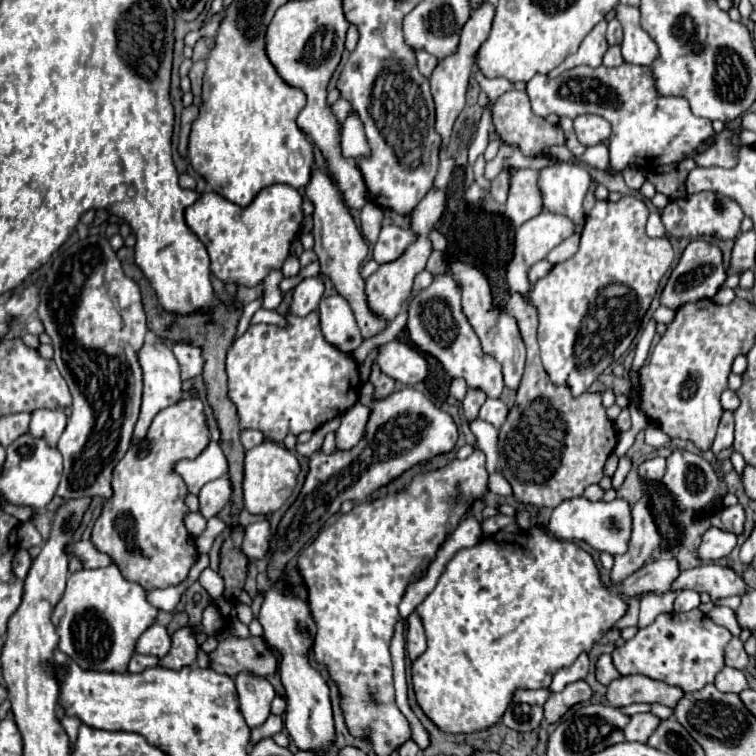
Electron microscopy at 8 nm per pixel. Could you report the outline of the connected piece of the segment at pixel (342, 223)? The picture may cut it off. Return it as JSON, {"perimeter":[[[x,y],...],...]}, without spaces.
{"perimeter":[[[314,170],[314,174],[312,174],[312,180],[308,184],[308,198],[314,204],[314,214],[312,214],[314,216],[314,230],[312,230],[312,234],[316,240],[314,252],[318,254],[318,260],[320,260],[320,272],[322,272],[322,276],[330,278],[336,292],[348,300],[348,304],[356,316],[358,328],[362,332],[362,338],[368,340],[368,338],[380,334],[388,326],[388,320],[384,320],[382,316],[378,316],[370,310],[368,298],[366,298],[366,280],[360,276],[360,266],[366,258],[368,246],[366,246],[354,218],[350,216],[346,204],[342,202],[338,188],[320,170]]]}

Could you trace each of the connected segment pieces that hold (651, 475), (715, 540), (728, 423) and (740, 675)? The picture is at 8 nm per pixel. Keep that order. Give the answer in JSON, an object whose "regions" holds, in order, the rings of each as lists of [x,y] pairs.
{"regions":[[[[656,456],[656,458],[650,458],[650,460],[646,460],[646,462],[642,462],[640,466],[638,466],[638,476],[640,476],[640,480],[654,480],[654,482],[658,482],[658,480],[662,480],[662,476],[664,476],[664,468],[666,468],[666,460],[664,458],[660,458],[660,456]]],[[[712,526],[702,536],[700,558],[702,560],[720,560],[720,558],[728,556],[734,550],[736,540],[738,540],[738,536],[734,532]]],[[[726,410],[720,420],[720,426],[718,426],[718,432],[716,432],[716,438],[712,444],[712,452],[718,454],[720,450],[732,446],[732,442],[734,442],[734,414],[730,410]]],[[[724,666],[718,674],[716,674],[716,680],[714,680],[716,688],[720,692],[742,692],[744,688],[748,688],[748,682],[746,682],[746,676],[742,670],[736,670],[736,668],[730,668],[730,666]]]]}

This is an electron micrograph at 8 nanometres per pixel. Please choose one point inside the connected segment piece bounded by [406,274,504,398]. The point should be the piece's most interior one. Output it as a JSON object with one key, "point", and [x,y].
{"point":[437,325]}

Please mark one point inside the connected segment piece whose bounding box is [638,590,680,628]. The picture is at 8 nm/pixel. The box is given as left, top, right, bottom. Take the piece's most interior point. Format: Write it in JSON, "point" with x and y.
{"point":[652,604]}

